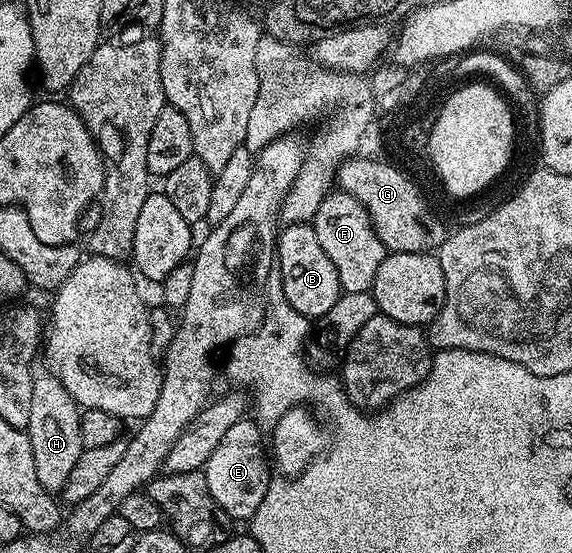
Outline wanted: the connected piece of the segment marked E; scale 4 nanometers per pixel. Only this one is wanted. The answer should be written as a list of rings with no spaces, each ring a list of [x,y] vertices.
[[[254,419],[238,420],[233,426],[229,426],[228,431],[221,438],[220,445],[213,450],[209,462],[203,469],[214,501],[225,510],[227,516],[237,522],[248,521],[257,512],[271,481],[269,460],[268,457],[266,460],[263,452],[265,440],[264,437],[262,440],[260,431],[262,429]]]

